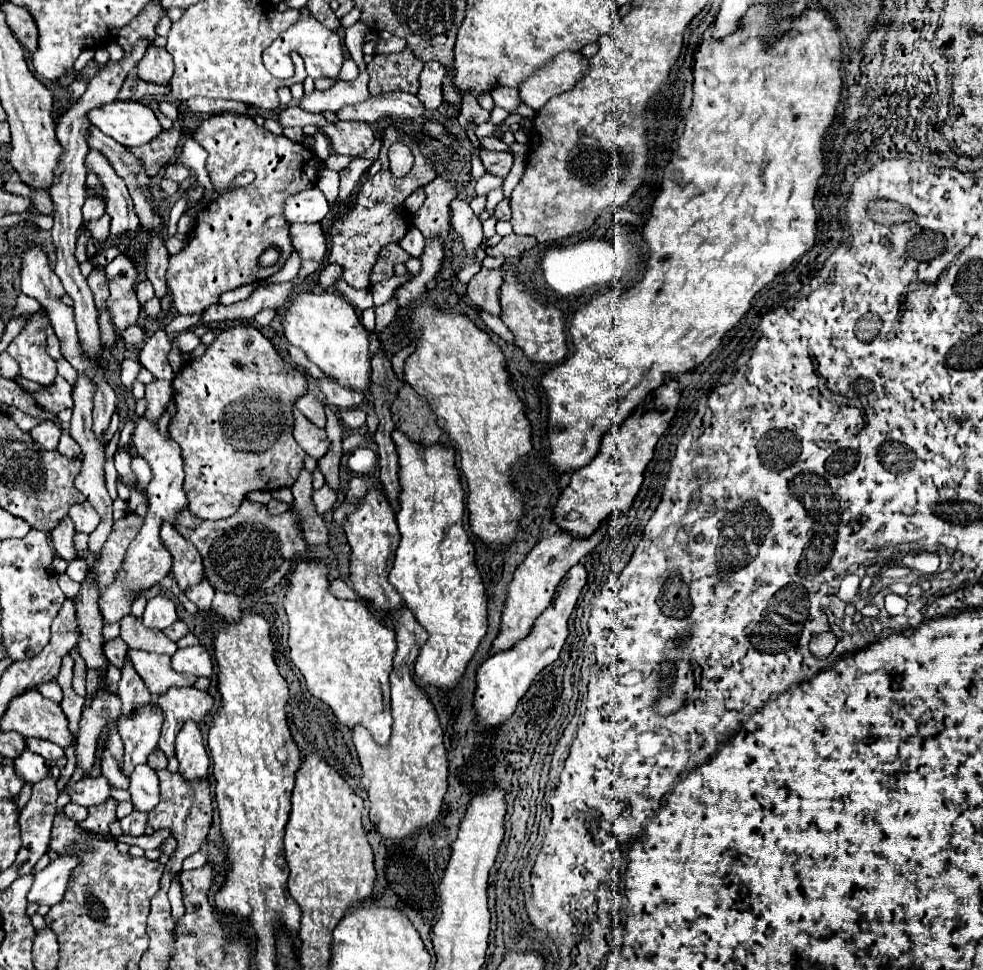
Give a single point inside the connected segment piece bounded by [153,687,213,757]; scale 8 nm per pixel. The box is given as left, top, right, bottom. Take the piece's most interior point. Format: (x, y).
(178, 704)

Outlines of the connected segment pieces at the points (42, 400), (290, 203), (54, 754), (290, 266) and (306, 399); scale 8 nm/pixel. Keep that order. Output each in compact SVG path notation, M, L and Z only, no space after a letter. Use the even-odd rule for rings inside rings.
M55 377L55 381L39 391L29 391L33 397L33 403L37 407L41 407L47 413L59 413L63 409L71 409L73 407L72 387L67 385L67 381L63 381L63 377Z
M309 187L287 197L283 217L289 223L319 223L329 213L329 203L319 187Z
M27 737L27 749L29 751L33 751L33 753L37 753L37 755L41 755L43 759L53 759L53 761L57 761L59 757L63 757L65 753L63 753L63 749L59 747L59 745L55 745L55 743L49 743L49 741L43 741L43 739L29 739Z
M293 249L291 257L285 261L285 265L279 269L279 273L271 275L271 277L269 277L267 281L263 281L263 283L283 283L283 281L291 281L291 279L297 277L299 269L301 269L301 257L299 257L297 249Z
M303 395L297 399L295 407L317 427L323 427L325 425L325 405L323 401L319 401L317 397L313 395Z

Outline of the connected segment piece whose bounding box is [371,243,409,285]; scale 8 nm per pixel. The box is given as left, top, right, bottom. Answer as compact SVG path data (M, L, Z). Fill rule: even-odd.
M391 243L391 245L385 245L379 253L379 259L377 259L377 265L371 273L371 283L379 283L387 277L393 275L393 267L397 263L405 263L409 259L409 255L399 247L399 243Z

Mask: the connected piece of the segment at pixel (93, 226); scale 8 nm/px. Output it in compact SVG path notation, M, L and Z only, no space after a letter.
M103 215L101 219L95 219L95 221L85 221L83 227L93 235L95 241L105 241L109 237L109 217Z

